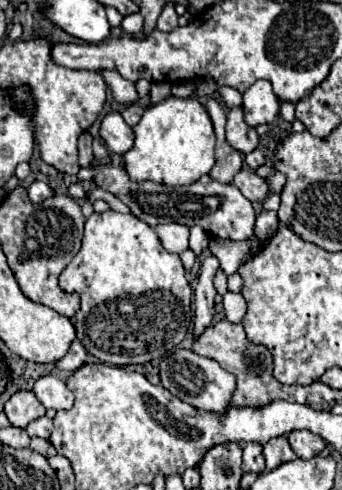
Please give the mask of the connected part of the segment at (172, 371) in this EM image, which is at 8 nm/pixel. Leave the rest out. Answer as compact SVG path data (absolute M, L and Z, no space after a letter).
M176 350L166 356L160 364L160 380L166 390L170 390L186 404L206 412L214 412L218 416L226 414L232 404L232 392L236 390L236 378L230 372L226 372L216 360L198 356L192 350Z

